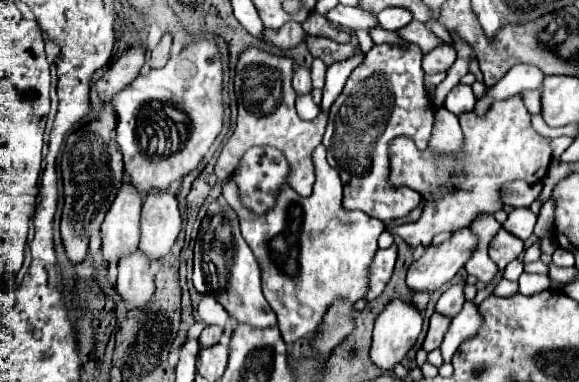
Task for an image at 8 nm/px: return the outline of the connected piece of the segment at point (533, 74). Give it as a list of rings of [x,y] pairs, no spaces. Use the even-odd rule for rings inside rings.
[[[514,65],[494,87],[490,87],[480,101],[476,101],[474,113],[480,117],[490,109],[494,101],[508,99],[512,95],[518,95],[524,89],[540,89],[542,87],[542,71],[534,65]]]

